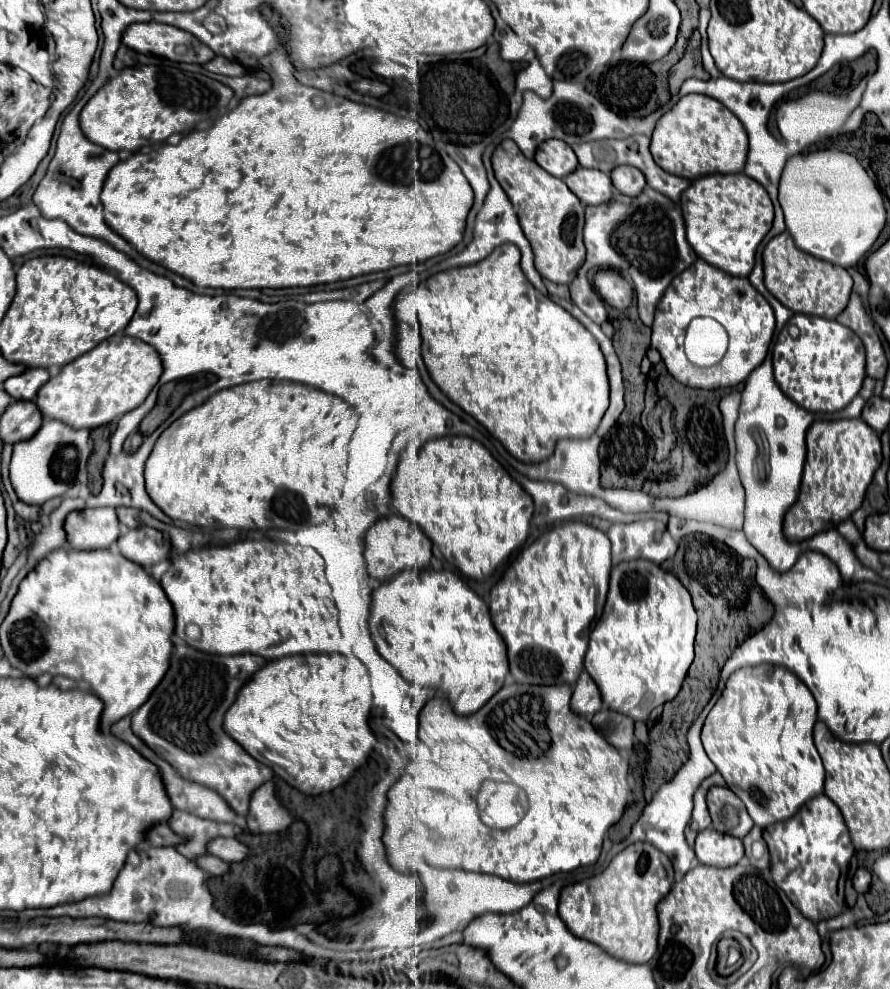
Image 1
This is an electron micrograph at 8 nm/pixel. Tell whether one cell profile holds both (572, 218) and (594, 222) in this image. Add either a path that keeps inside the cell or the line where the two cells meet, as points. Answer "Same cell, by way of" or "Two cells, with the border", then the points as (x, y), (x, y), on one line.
Two cells, with the border (569, 285), (571, 285), (571, 282), (575, 279), (575, 276), (577, 275), (578, 269), (585, 263), (586, 260), (586, 246), (584, 245), (584, 206)

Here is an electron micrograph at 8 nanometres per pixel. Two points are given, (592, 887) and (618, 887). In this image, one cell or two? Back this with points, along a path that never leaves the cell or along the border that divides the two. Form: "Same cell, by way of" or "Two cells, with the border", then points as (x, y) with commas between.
Same cell, by way of (605, 894)

